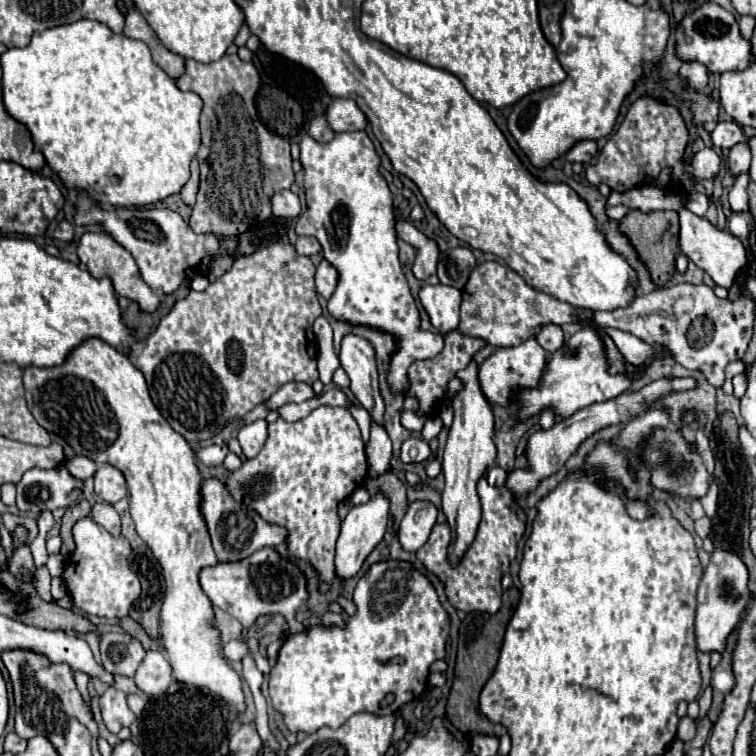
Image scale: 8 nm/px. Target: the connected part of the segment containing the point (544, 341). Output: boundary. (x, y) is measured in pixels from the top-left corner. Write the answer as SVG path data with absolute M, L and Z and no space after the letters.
M546 325L538 335L536 341L540 343L540 347L548 353L554 353L556 349L562 347L564 339L562 339L562 329L558 325Z

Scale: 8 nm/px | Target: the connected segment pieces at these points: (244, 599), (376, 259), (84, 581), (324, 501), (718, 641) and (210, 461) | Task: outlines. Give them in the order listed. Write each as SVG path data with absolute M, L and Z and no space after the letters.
M264 547L240 561L216 563L212 567L200 569L200 587L212 601L212 605L236 617L244 633L254 625L256 617L262 613L280 613L294 619L294 613L306 603L306 579L300 569L286 557L280 557L274 549Z
M364 131L336 133L328 145L320 145L310 135L304 135L300 141L300 163L304 167L304 191L306 191L308 209L300 217L298 233L306 235L310 223L324 225L330 237L330 245L324 247L324 257L338 271L338 285L334 295L328 299L328 311L338 321L346 321L352 325L366 325L382 333L388 333L396 339L396 351L390 355L390 369L386 379L392 393L406 393L410 385L408 379L410 365L420 359L434 359L444 347L444 337L440 333L420 329L420 313L398 261L392 195L388 191L384 177L378 173L380 159L374 151L374 145Z
M84 517L74 525L76 551L66 559L62 579L66 581L68 593L74 605L86 615L98 617L126 617L132 603L140 597L140 581L130 571L128 557L132 547L126 537L110 535L92 517Z
M322 405L322 407L314 409L308 417L304 417L304 419L300 419L300 421L290 423L290 421L284 421L284 419L278 419L278 421L270 423L270 425L268 425L268 439L266 439L264 449L262 449L254 459L246 459L244 465L242 465L238 471L234 471L234 473L230 475L226 487L228 487L228 491L232 493L232 497L234 497L236 501L240 501L240 503L252 507L266 523L272 523L272 525L276 523L276 525L280 525L280 527L284 527L284 529L288 531L288 537L286 537L288 555L294 557L294 559L304 559L304 561L308 561L308 563L314 567L314 571L318 573L318 579L320 579L318 589L320 589L320 593L328 593L330 587L332 587L332 581L334 581L334 545L336 545L336 539L338 539L338 533L340 533L340 519L338 519L338 511L336 511L336 509L338 509L338 505L340 505L346 497L350 497L350 495L354 493L354 489L358 489L358 487L364 483L366 473L368 473L368 461L366 461L364 441L362 441L362 437L360 437L358 423L356 423L354 417L350 415L350 411L344 409L344 407L328 407L328 405Z
M715 549L710 563L704 571L704 577L698 585L698 607L696 607L696 645L700 651L724 651L724 643L730 631L740 623L742 611L750 603L748 593L748 571L742 559L732 551Z
M222 443L222 445L210 445L210 447L204 447L196 453L196 459L204 465L220 465L224 461L224 457L230 453L228 445Z

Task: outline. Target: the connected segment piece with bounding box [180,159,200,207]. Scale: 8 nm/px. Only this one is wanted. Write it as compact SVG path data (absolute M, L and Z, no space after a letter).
M192 159L192 163L190 163L190 171L192 171L192 175L190 175L190 179L188 179L188 183L182 187L182 191L180 191L180 195L182 195L182 201L186 203L186 205L194 205L194 201L196 201L196 191L198 191L198 177L200 177L200 171L198 171L198 161L196 159Z

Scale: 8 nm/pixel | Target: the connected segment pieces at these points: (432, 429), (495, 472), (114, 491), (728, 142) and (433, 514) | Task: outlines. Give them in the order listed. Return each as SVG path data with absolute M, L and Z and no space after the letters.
M436 413L436 415L430 415L430 417L428 417L428 421L426 421L424 429L422 429L422 437L424 437L426 441L430 441L430 439L436 437L440 431L442 431L442 419L440 419L440 415Z
M494 467L494 469L488 473L488 483L490 483L490 485L504 487L504 485L506 485L506 479L508 479L508 473L506 473L502 467Z
M112 465L98 467L98 471L94 475L94 487L96 487L96 495L110 505L114 505L116 501L120 501L128 495L124 475Z
M718 121L716 129L712 131L712 143L718 149L724 149L724 147L730 149L732 145L742 143L742 141L746 141L746 137L744 137L742 129L738 127L738 123L734 123L734 121Z
M414 501L408 505L398 527L398 539L406 551L418 551L430 537L436 525L438 509L430 501Z

